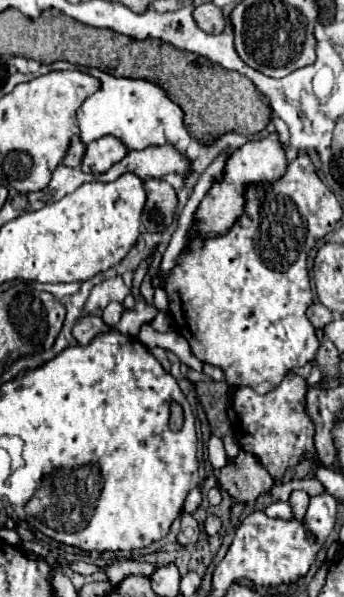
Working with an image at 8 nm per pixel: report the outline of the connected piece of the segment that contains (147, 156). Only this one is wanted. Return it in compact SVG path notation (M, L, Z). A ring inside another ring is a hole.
M150 146L140 152L136 150L128 152L110 170L100 174L100 180L112 182L126 172L132 172L138 178L144 178L144 176L164 178L166 174L186 174L188 170L190 170L190 164L186 156L178 154L172 146Z

